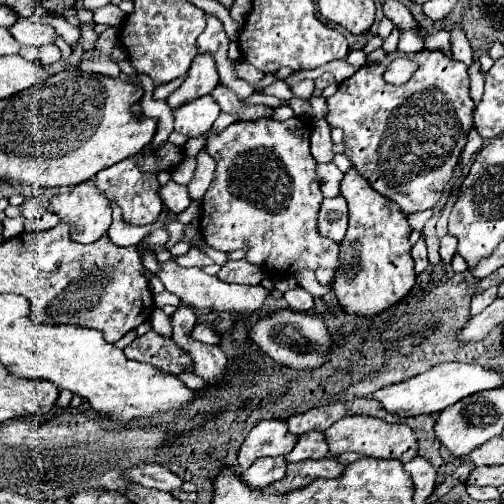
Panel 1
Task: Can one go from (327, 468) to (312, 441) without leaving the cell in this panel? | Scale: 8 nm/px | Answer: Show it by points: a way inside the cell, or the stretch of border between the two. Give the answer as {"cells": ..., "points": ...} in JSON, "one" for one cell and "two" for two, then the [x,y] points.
{"cells":"two","points":[[288,463],[297,463],[308,459],[320,460],[323,458],[328,458],[330,456]]}

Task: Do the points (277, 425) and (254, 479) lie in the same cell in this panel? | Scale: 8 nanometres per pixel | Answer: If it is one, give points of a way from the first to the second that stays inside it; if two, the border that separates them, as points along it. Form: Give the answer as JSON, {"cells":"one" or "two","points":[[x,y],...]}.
{"cells":"two","points":[[240,470],[249,468],[251,464],[254,464],[255,460],[263,459],[264,457],[284,456]]}

